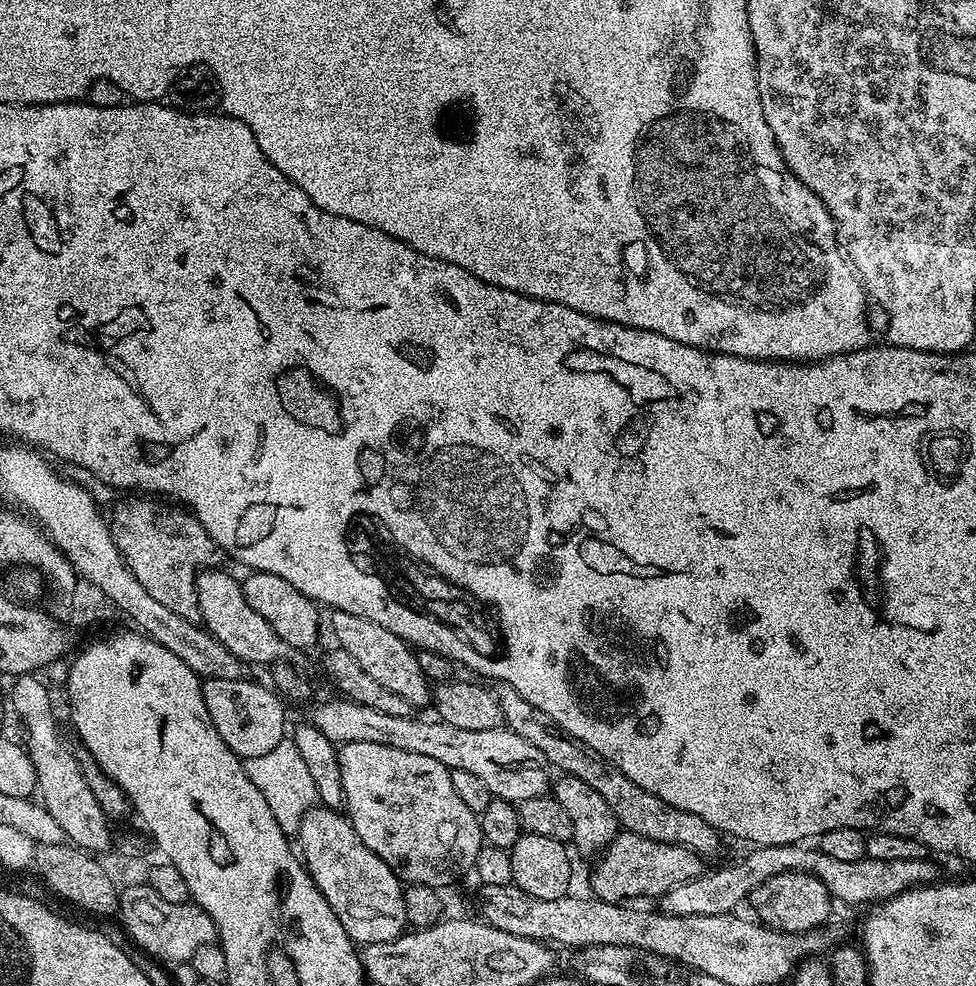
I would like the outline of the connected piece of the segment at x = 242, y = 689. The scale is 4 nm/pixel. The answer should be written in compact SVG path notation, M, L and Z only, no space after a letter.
M251 678L204 680L202 687L210 722L236 756L249 760L258 758L258 754L270 754L285 739L284 708L280 705L281 697L271 687L263 688Z

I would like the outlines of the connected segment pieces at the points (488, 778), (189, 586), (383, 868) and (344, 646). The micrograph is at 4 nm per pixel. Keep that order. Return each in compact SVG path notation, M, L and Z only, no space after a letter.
M339 699L324 700L321 704L313 703L307 709L307 719L311 724L322 730L322 734L326 734L326 738L330 738L337 746L350 742L378 742L378 746L394 746L394 750L426 754L426 758L435 758L449 770L466 770L482 778L492 797L497 800L519 802L526 798L547 796L553 787L554 772L546 754L542 754L542 750L537 750L535 746L530 746L526 738L518 738L518 734L514 734L506 726L494 730L461 730L439 718L419 720L419 715L416 714L385 714L383 710L362 706L357 700Z
M132 494L129 497L129 500L122 501L113 510L112 516L110 512L110 527L114 542L130 570L130 574L134 574L134 578L138 578L138 582L142 582L146 594L150 594L150 598L154 598L154 602L162 602L162 606L166 606L166 610L170 610L182 618L199 621L196 575L217 563L218 549L215 542L210 538L210 534L206 534L199 518L193 516L187 508L164 498L153 498L148 494Z
M317 806L302 818L298 852L312 880L322 890L330 910L338 914L342 930L357 946L390 942L403 936L409 927L404 901L405 885L399 876L354 834L354 826L343 811Z
M333 611L332 632L336 635L339 651L350 654L370 678L374 678L386 690L406 698L406 702L412 704L413 709L420 710L420 707L431 701L433 689L430 687L426 674L422 674L422 666L418 666L416 652L404 641L398 638L398 634L390 634L386 626L378 626L378 622L370 622L370 618L358 618L354 614Z

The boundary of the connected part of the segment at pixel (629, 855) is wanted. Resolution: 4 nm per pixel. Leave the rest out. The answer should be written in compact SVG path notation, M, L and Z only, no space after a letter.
M619 831L615 839L608 844L608 847L595 860L596 864L592 868L592 889L591 895L597 900L605 900L611 904L621 902L636 902L639 896L656 896L662 898L674 886L678 886L687 880L693 880L703 876L706 868L703 859L696 852L680 844L660 843L654 839L643 838L640 834L633 832Z

